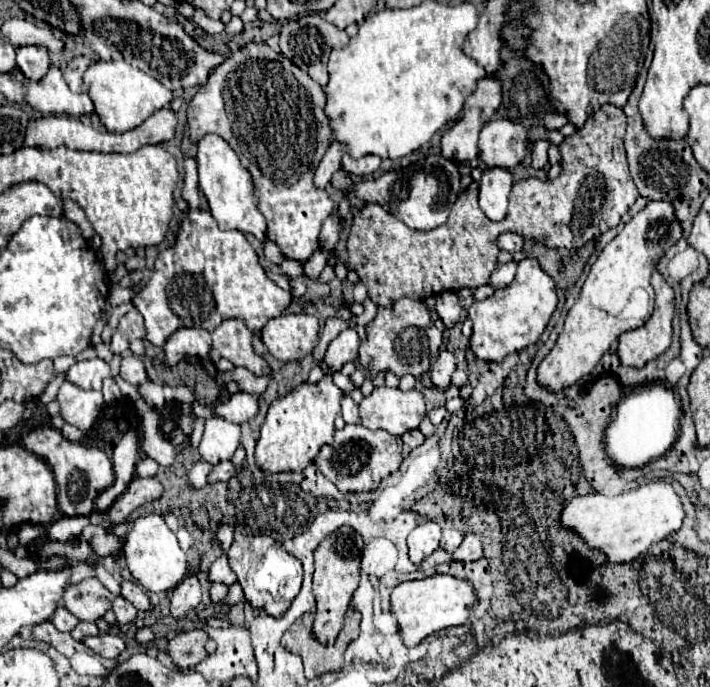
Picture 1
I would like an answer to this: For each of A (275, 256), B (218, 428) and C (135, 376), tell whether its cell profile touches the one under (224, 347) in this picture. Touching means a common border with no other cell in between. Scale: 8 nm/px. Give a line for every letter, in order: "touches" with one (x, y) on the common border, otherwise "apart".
A: apart
B: apart
C: apart

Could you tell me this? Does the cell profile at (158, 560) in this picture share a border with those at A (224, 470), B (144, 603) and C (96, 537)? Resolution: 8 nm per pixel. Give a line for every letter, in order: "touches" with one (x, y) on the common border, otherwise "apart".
A: apart
B: touches (143, 586)
C: touches (123, 545)

